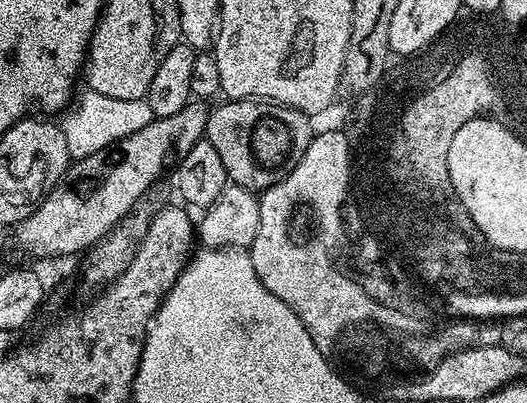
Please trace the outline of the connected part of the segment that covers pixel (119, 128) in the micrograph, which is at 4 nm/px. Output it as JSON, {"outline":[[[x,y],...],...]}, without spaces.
{"outline":[[[87,89],[85,93],[80,95],[79,98],[77,95],[69,109],[61,115],[63,118],[60,118],[64,140],[71,159],[86,158],[90,154],[100,152],[100,148],[120,140],[126,134],[136,132],[155,119],[152,108],[146,103],[145,98],[112,100],[112,96],[100,96],[92,89]]]}

